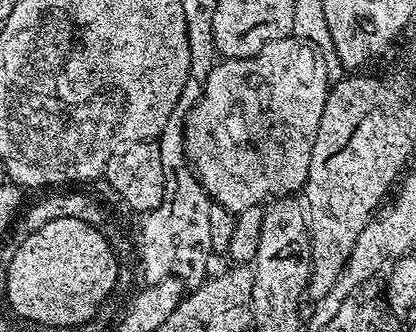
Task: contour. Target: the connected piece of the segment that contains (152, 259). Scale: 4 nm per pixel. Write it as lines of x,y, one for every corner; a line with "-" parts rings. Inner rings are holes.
177,118
170,119
156,142
160,149
160,162
164,165
164,201
160,201
156,209
145,212
143,218
146,220
142,223
142,236
138,239
139,245
142,246
142,275
147,284
172,277
179,279
187,288
193,289
208,278
206,270
209,269
212,258
212,228
208,222
208,213
212,200
190,166
190,160
186,158
186,132
183,124

